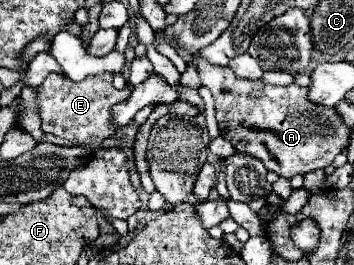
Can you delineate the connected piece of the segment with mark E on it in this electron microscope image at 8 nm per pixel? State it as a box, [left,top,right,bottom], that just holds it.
[38,73,130,145]

